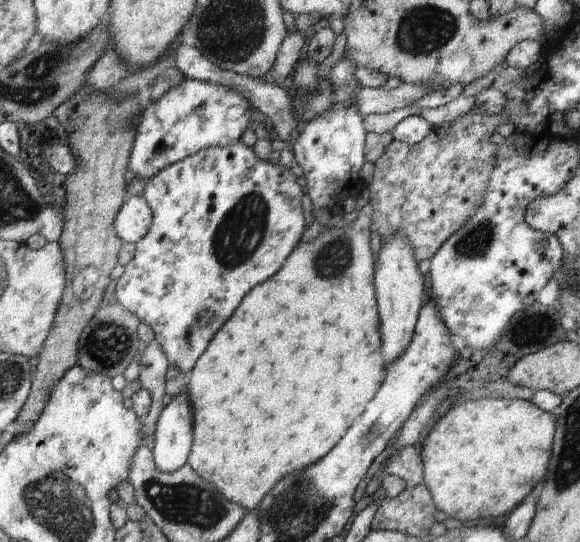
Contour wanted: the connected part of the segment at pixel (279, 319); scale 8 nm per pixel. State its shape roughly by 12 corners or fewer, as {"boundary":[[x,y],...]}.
{"boundary":[[372,205],[189,373],[187,463],[255,511],[385,379]]}

